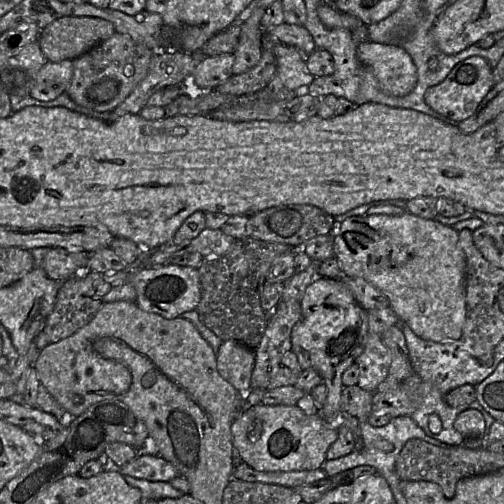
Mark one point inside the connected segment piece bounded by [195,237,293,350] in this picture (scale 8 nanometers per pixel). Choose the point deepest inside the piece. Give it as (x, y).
(231, 284)

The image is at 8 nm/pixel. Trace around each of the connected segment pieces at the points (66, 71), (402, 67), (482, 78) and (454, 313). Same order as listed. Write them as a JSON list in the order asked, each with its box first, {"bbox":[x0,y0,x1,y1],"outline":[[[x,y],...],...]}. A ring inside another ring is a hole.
[{"bbox":[29,60,73,102],"outline":[[[73,60],[47,62],[41,67],[29,96],[43,102],[52,101],[65,93],[73,76]]]},{"bbox":[357,40,417,97],"outline":[[[366,40],[358,44],[357,58],[372,71],[383,93],[403,97],[414,89],[417,82],[416,66],[399,44]]]},{"bbox":[424,56,493,123],"outline":[[[472,56],[458,62],[447,77],[438,85],[430,87],[424,95],[425,103],[435,112],[459,123],[470,117],[493,87],[493,68],[481,56]]]},{"bbox":[332,212,465,342],"outline":[[[409,212],[397,216],[351,216],[332,233],[334,258],[343,276],[363,278],[384,294],[399,321],[407,324],[418,337],[452,342],[461,338],[465,321],[465,255],[458,242],[458,232],[451,226]]]}]

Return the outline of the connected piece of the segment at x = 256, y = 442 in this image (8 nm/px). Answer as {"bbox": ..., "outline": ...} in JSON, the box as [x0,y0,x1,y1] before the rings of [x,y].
{"bbox":[231,405,337,471],"outline":[[[262,405],[252,406],[240,413],[231,425],[232,443],[238,461],[259,471],[298,471],[314,470],[322,467],[326,461],[326,452],[337,440],[336,424],[330,424],[318,414],[307,415],[296,405]]]}

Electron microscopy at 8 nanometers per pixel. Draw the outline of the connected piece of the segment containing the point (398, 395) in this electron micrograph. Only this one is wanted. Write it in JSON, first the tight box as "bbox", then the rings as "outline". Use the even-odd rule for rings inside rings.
{"bbox":[371,372,495,445],"outline":[[[413,372],[401,383],[387,383],[385,380],[380,383],[372,396],[371,414],[386,415],[390,418],[411,416],[427,436],[448,445],[460,445],[464,440],[464,436],[453,428],[453,422],[459,413],[469,409],[476,410],[482,415],[485,421],[485,429],[487,428],[487,430],[495,421],[495,419],[488,414],[476,400],[458,407],[449,406],[444,400],[444,394],[437,390],[431,383],[424,382],[415,372]],[[431,415],[437,415],[441,420],[441,430],[436,434],[432,433],[429,429],[429,417]]]}

